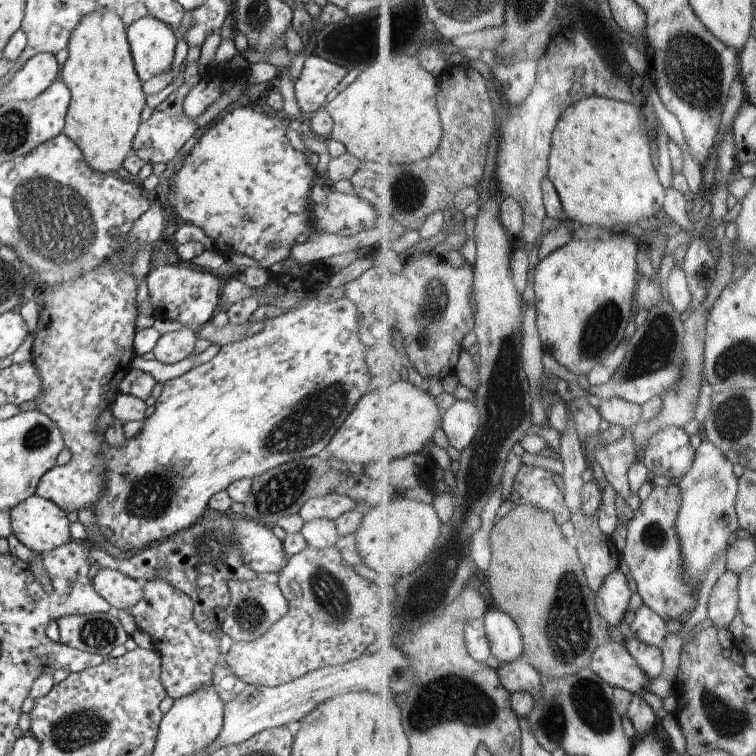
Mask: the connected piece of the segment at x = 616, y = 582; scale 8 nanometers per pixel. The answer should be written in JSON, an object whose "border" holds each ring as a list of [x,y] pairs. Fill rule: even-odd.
{"border":[[[625,568],[613,572],[598,591],[599,611],[609,620],[611,626],[618,627],[626,620],[626,614],[632,608],[632,596],[634,590],[630,586]]]}

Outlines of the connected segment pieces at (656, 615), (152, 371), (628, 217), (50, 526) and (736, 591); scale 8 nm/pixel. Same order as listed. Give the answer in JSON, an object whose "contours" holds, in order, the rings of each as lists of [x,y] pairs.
{"contours":[[[[643,605],[636,611],[636,618],[631,624],[637,638],[660,649],[666,644],[666,636],[670,634],[668,620],[651,606]]],[[[211,344],[201,354],[196,354],[192,358],[186,357],[184,360],[174,364],[164,364],[156,359],[146,360],[143,357],[136,360],[136,356],[133,356],[131,366],[148,372],[156,382],[165,385],[168,380],[178,378],[182,374],[186,374],[190,369],[210,362],[220,352],[220,349],[221,346],[218,346],[218,344]]],[[[594,95],[590,98],[585,98],[579,103],[576,103],[573,107],[570,107],[565,115],[562,117],[561,122],[558,125],[558,130],[554,135],[554,148],[551,158],[551,178],[556,183],[560,194],[562,195],[566,213],[568,218],[573,222],[580,222],[584,225],[599,225],[600,227],[611,230],[620,226],[620,224],[629,225],[637,224],[643,218],[649,218],[655,223],[655,216],[658,212],[665,210],[665,204],[668,196],[668,188],[660,182],[658,177],[658,168],[656,158],[653,155],[653,144],[648,132],[646,132],[646,122],[644,122],[644,116],[642,116],[642,106],[636,106],[636,104],[630,103],[624,100],[618,100],[618,98],[610,98],[607,96]]],[[[32,494],[30,498],[26,498],[10,510],[10,524],[12,524],[13,535],[24,546],[34,550],[37,554],[45,555],[54,548],[60,548],[62,544],[70,542],[72,540],[70,523],[66,511],[63,511],[51,500],[46,500],[36,494]]],[[[728,569],[715,584],[708,604],[708,616],[714,624],[730,628],[738,616],[741,580],[742,574]]]]}

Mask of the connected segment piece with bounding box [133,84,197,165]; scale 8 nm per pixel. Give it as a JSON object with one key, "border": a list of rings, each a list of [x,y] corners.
{"border":[[[182,85],[174,90],[162,103],[153,109],[152,115],[146,122],[141,122],[133,140],[134,152],[151,165],[157,162],[167,164],[170,160],[180,156],[182,147],[197,129],[195,122],[186,116],[183,102],[192,86]]]}

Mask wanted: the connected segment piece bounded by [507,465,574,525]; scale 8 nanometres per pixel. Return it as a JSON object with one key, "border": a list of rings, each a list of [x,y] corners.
{"border":[[[523,465],[516,475],[513,491],[507,500],[512,500],[514,506],[533,504],[544,510],[551,510],[558,515],[558,522],[562,525],[568,520],[573,520],[573,512],[566,500],[565,490],[562,490],[556,482],[554,472],[546,468]]]}

